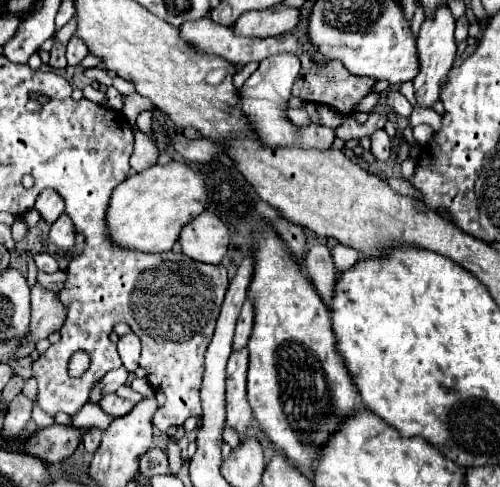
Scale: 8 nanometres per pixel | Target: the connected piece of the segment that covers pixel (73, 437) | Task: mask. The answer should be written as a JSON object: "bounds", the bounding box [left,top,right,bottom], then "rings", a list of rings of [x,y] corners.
{"bounds":[26,426,82,462],"rings":[[[60,426],[38,430],[26,444],[26,454],[34,454],[44,462],[62,462],[74,454],[82,442],[82,430],[76,426]]]}

